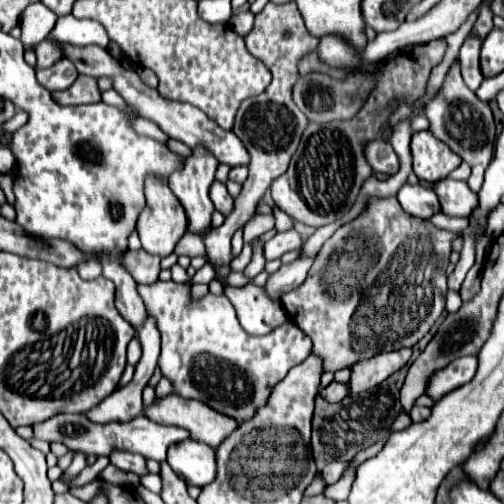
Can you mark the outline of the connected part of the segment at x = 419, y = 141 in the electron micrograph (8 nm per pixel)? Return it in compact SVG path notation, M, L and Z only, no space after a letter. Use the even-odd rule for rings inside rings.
M430 131L414 133L410 151L414 173L418 175L418 179L430 183L448 177L448 173L462 163L460 155L456 155L446 143L436 139Z

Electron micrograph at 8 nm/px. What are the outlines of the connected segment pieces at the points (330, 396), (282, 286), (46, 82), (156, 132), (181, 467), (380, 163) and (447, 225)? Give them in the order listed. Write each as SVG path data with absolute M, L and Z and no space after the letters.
M332 381L328 387L320 391L320 395L324 395L324 399L328 399L330 403L340 403L346 397L346 393L348 393L346 383L336 383L336 381Z
M316 255L300 257L300 259L292 261L292 263L288 263L288 265L282 265L276 273L270 275L270 279L266 283L268 295L272 299L280 299L282 293L292 291L298 285L302 285L306 275L308 275L308 271L310 271L310 267L312 267L312 263L314 263L314 259L316 259Z
M60 59L56 65L48 67L48 69L38 69L36 77L38 81L48 89L48 91L60 91L60 89L68 89L76 77L80 73L76 71L74 63L70 59Z
M138 119L138 121L134 123L134 129L136 129L137 133L162 141L162 143L168 141L168 135L166 135L156 123L148 119Z
M186 439L168 449L168 465L188 485L204 487L216 479L214 451L200 441Z
M372 141L366 147L366 157L368 163L372 165L374 171L378 173L386 173L386 175L396 175L400 169L400 159L396 155L396 151L392 149L392 145L388 141Z
M436 213L432 219L430 219L434 225L438 225L440 229L450 232L459 232L466 229L469 225L469 219L464 217L446 217L442 213Z

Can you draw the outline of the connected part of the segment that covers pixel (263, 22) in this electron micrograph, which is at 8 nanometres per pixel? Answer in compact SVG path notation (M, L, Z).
M290 1L282 7L268 3L264 7L264 11L256 15L254 29L244 39L246 39L246 49L270 69L272 83L266 87L266 91L262 95L242 101L242 105L238 109L232 131L242 139L242 143L246 145L246 149L250 153L250 165L248 165L250 173L242 185L242 193L234 199L234 209L226 217L224 225L220 225L216 229L212 227L204 237L206 251L208 251L208 257L212 263L230 263L230 259L232 259L230 257L230 239L232 239L234 231L244 227L244 223L256 213L258 201L262 199L262 195L266 193L270 183L288 169L290 157L300 143L304 127L308 125L306 115L298 109L298 105L292 99L292 87L300 77L298 63L306 55L316 51L318 39L308 33L296 3Z

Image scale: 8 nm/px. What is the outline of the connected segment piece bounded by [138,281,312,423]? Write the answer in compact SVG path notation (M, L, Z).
M156 281L152 285L138 285L138 293L144 299L146 311L156 317L160 335L162 335L162 353L158 367L162 369L162 375L172 381L174 393L180 393L186 399L198 399L206 403L208 407L234 417L236 421L250 419L256 415L256 411L268 403L268 395L280 379L286 377L286 373L302 363L312 353L312 341L308 335L304 335L294 323L284 323L270 331L268 335L248 335L236 317L234 305L228 301L226 295L212 295L206 293L202 299L192 299L190 285L186 283L174 283L174 281Z

